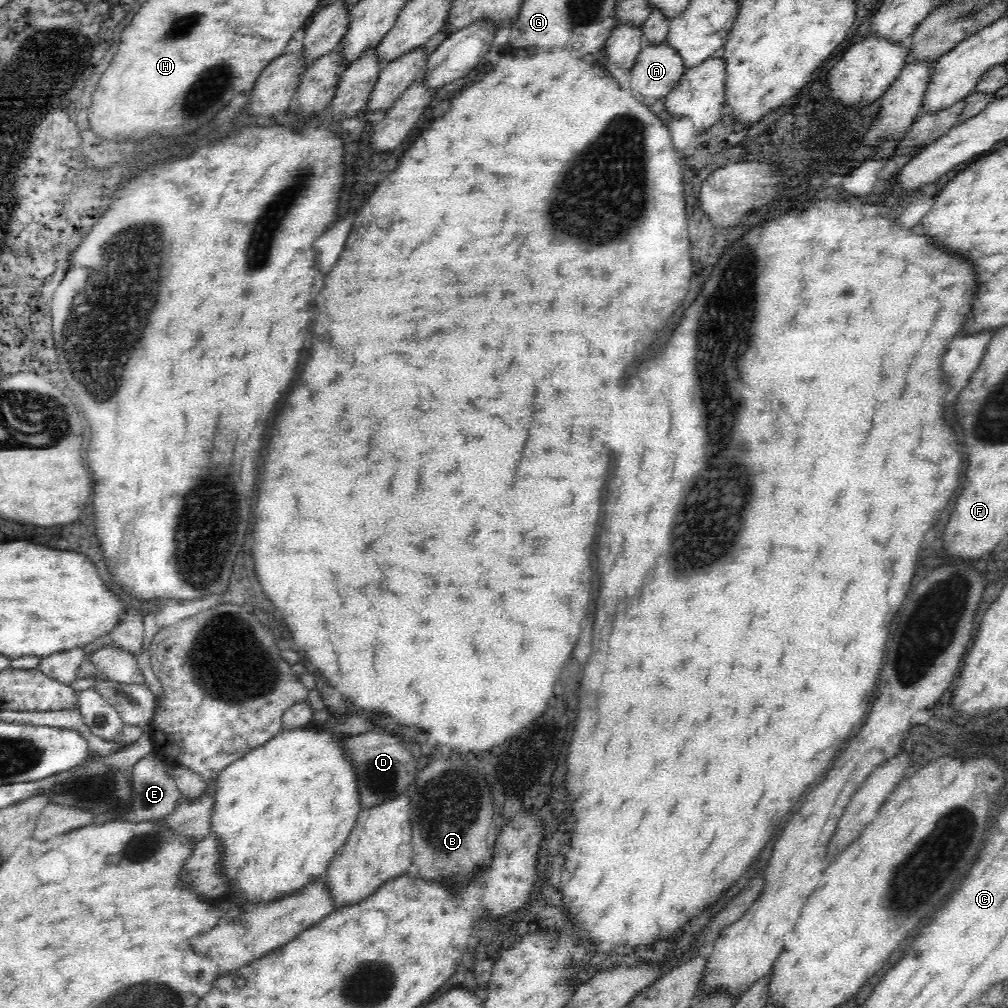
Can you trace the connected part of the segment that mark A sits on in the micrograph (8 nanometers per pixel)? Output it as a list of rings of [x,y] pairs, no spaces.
[[[668,42],[652,45],[643,45],[643,49],[638,53],[636,64],[631,68],[632,90],[638,92],[644,98],[667,97],[667,94],[677,85],[680,77],[686,72],[684,61],[675,50],[668,46]]]

